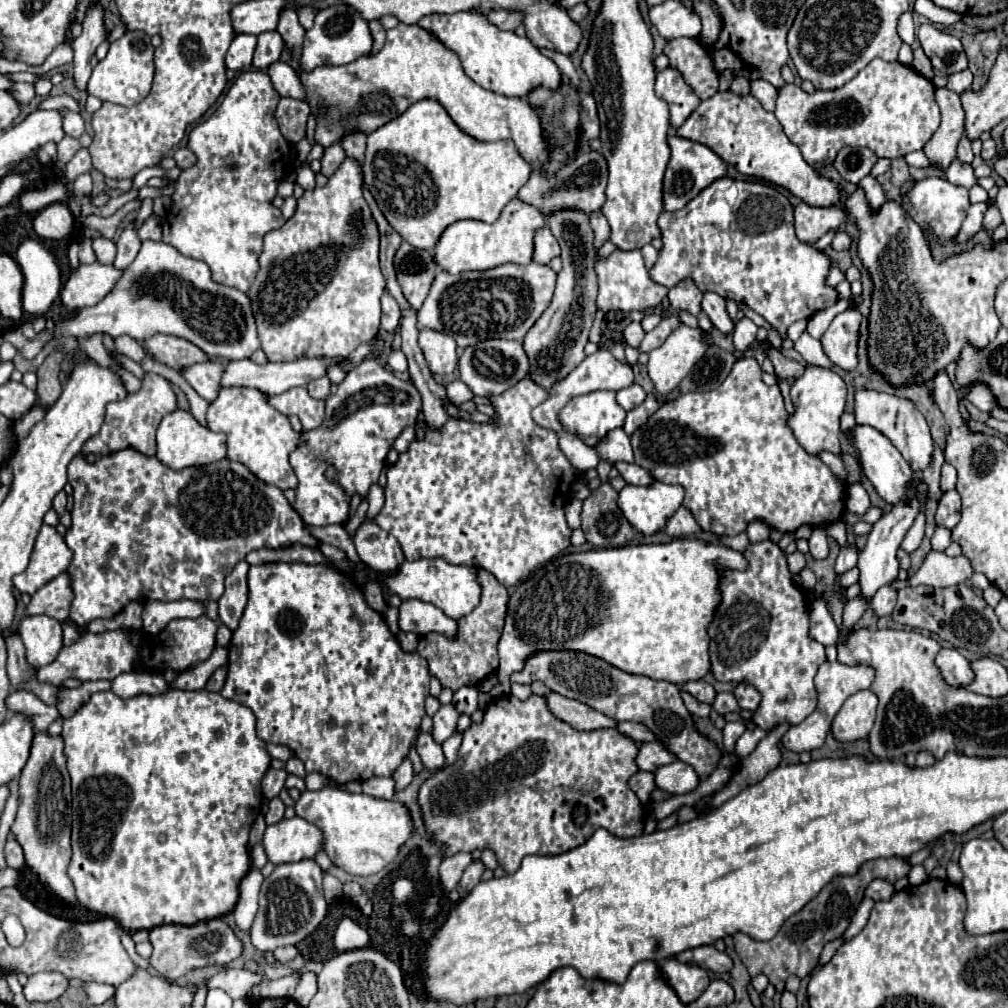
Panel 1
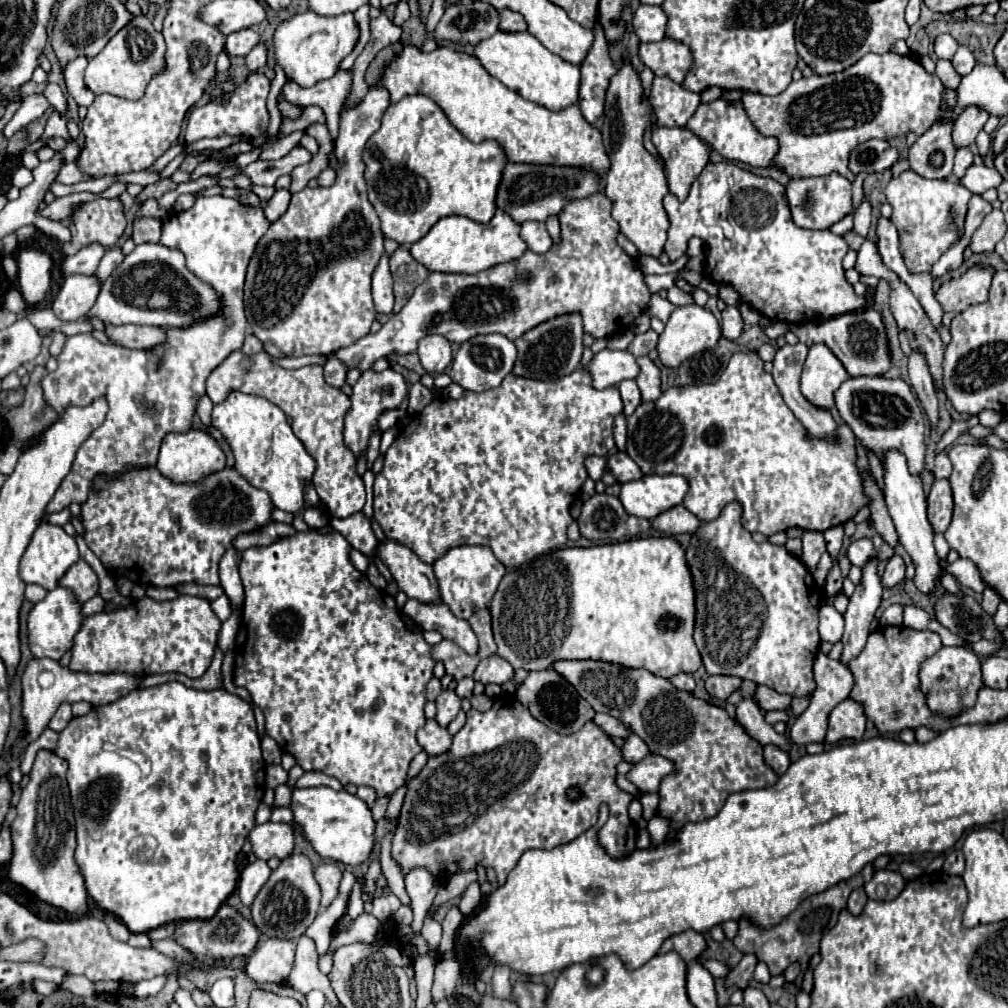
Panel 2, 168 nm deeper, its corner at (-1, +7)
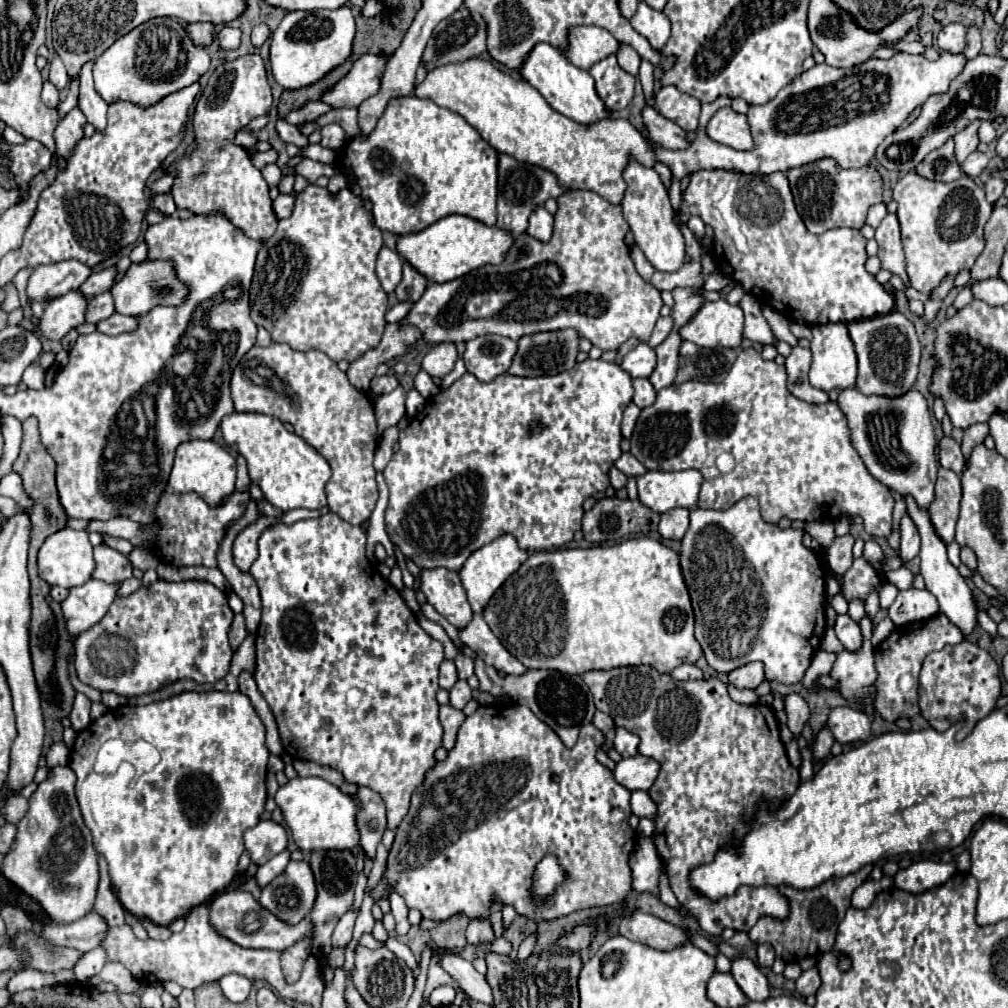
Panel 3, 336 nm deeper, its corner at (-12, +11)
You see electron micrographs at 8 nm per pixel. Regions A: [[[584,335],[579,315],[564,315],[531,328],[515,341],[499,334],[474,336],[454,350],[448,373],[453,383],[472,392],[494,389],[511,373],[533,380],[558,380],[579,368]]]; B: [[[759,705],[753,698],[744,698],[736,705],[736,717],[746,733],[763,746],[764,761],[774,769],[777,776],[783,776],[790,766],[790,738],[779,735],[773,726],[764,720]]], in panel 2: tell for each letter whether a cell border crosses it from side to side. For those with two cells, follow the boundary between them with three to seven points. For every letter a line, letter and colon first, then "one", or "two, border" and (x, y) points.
A: two, border (514, 341), (513, 345), (516, 350), (516, 356), (511, 368), (512, 372)
B: two, border (763, 746), (773, 744), (788, 753)

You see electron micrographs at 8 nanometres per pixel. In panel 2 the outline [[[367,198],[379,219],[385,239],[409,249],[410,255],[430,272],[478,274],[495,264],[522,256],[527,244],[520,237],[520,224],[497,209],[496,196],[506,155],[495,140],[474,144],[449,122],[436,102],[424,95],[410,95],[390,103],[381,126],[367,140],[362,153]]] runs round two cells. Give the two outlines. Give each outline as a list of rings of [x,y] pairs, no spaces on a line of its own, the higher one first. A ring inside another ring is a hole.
[[[418,94],[390,103],[384,111],[379,130],[370,136],[363,148],[362,160],[365,164],[363,175],[367,184],[367,198],[378,215],[383,237],[407,248],[418,242],[445,216],[465,216],[480,224],[490,222],[497,209],[498,185],[507,163],[504,151],[495,140],[479,144],[470,142],[449,122],[436,102]]]
[[[496,209],[494,217],[487,224],[474,222],[465,216],[445,216],[408,249],[412,258],[426,267],[428,273],[472,275],[495,264],[516,260],[527,250],[527,244],[520,237],[520,224],[511,220],[503,210]]]

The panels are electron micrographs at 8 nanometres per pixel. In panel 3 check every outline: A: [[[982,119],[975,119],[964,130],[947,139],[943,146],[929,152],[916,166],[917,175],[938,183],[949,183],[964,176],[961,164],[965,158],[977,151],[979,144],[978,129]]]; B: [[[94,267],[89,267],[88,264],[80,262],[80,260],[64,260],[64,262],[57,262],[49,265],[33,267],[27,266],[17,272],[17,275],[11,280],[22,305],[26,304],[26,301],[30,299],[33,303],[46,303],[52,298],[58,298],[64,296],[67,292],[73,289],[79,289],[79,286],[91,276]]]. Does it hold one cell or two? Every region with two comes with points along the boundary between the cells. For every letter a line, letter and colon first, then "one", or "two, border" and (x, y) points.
A: two, border (952, 138), (953, 154), (960, 165)
B: two, border (34, 269), (29, 274), (25, 285), (25, 294), (28, 298)

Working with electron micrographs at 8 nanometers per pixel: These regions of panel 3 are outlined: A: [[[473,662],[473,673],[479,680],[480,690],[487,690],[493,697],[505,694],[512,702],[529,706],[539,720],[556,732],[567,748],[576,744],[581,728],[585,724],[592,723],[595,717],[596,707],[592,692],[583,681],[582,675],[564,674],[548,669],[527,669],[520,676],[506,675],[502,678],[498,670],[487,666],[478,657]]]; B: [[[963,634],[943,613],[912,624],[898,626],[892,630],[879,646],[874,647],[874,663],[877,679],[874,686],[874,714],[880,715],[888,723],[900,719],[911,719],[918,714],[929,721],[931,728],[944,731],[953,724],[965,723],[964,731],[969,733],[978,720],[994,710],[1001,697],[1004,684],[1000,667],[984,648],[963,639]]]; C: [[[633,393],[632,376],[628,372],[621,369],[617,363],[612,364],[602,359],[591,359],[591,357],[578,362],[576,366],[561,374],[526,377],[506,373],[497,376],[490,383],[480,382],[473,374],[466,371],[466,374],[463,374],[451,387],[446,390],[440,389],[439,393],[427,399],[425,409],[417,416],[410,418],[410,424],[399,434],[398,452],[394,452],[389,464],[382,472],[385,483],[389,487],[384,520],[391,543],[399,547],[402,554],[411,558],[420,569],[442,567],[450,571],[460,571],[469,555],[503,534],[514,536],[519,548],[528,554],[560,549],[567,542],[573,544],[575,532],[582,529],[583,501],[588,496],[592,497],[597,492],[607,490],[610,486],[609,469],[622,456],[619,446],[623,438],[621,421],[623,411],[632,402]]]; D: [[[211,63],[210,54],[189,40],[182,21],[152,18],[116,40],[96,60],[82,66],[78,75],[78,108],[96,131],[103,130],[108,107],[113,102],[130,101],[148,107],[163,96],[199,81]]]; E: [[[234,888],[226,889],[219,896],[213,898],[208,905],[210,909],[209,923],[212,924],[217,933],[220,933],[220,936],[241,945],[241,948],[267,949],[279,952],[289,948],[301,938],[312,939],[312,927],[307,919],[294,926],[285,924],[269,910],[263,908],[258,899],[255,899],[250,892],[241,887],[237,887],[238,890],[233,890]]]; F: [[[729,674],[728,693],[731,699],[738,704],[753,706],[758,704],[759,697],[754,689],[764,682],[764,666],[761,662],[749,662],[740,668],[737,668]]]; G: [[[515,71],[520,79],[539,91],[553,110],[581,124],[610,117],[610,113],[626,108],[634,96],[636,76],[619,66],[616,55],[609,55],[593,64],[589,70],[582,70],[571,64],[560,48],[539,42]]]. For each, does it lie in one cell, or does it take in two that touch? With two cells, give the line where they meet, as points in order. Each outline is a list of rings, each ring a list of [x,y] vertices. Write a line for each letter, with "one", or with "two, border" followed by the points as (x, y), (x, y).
A: one
B: two, border (963, 640), (933, 650), (924, 658), (918, 674), (917, 687), (921, 713)
C: one
D: two, border (94, 61), (91, 69), (94, 89), (109, 104)
E: one
F: two, border (728, 685), (741, 688), (753, 689)
G: two, border (588, 70), (594, 81), (594, 90), (603, 102), (603, 105), (610, 112)

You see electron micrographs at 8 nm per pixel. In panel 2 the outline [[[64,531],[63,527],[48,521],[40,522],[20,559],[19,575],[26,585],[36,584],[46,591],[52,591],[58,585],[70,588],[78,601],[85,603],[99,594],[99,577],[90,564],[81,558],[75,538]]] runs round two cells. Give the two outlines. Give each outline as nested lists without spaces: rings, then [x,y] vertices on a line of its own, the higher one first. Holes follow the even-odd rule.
[[[48,521],[39,523],[20,559],[19,575],[26,585],[36,584],[46,591],[52,591],[59,585],[59,581],[69,568],[80,560],[81,556],[75,538],[64,531],[63,527],[55,526]]]
[[[80,558],[64,574],[64,577],[59,581],[59,586],[70,588],[76,594],[78,601],[85,603],[99,594],[99,577],[90,564]]]

